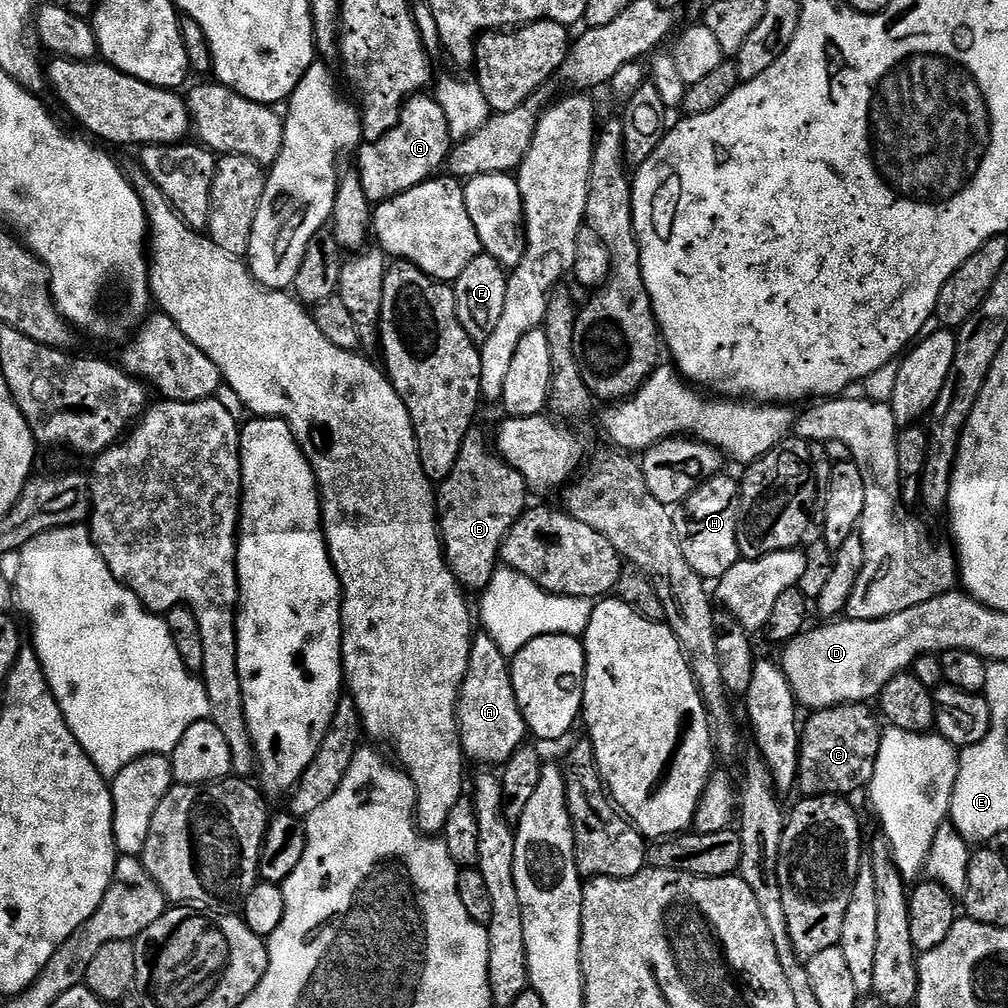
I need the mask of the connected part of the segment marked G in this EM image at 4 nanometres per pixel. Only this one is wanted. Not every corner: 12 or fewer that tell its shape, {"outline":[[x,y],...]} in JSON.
{"outline":[[439,102],[404,103],[394,130],[361,143],[366,198],[389,200],[445,167]]}

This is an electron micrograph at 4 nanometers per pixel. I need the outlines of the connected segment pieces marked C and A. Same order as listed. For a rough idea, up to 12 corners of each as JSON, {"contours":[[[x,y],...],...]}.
{"contours":[[[867,703],[803,721],[799,791],[851,797],[876,769],[882,720]],[[472,641],[460,687],[464,755],[503,766],[528,722],[509,657]]]}

